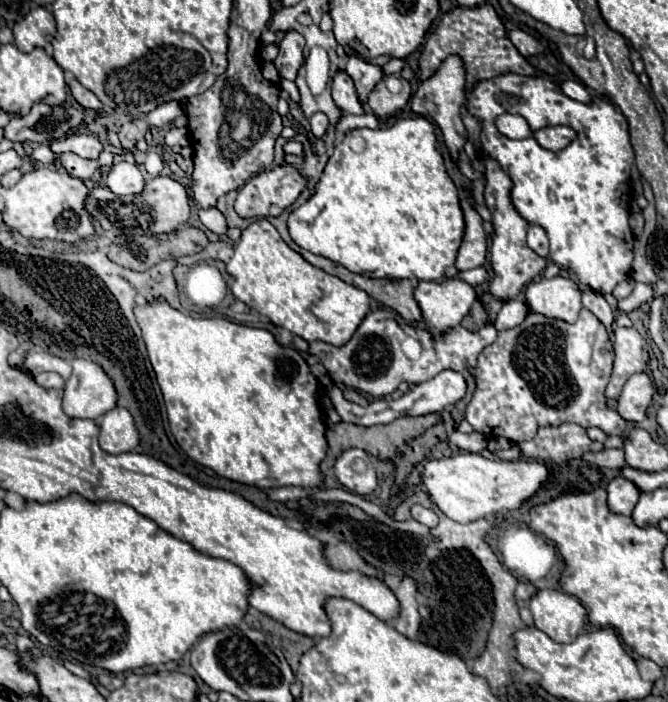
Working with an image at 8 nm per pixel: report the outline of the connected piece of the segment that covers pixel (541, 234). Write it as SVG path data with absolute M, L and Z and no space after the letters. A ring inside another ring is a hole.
M532 224L528 228L528 246L538 254L538 256L548 256L548 236L542 226Z

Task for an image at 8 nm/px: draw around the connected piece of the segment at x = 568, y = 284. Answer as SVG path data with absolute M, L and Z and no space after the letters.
M550 278L530 282L526 286L526 304L530 312L564 322L576 322L582 310L580 290L570 278Z

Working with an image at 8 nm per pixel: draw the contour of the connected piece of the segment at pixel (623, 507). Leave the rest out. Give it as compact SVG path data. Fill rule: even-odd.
M616 476L614 480L610 480L606 484L606 488L608 488L608 506L610 506L610 510L616 512L616 514L630 516L634 506L638 504L638 498L640 498L638 486L624 476Z

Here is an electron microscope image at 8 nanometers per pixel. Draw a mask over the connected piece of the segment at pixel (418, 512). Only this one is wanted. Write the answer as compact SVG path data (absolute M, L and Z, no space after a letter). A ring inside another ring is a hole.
M412 506L412 518L428 528L434 528L438 524L438 516L430 508L424 508L424 506Z

